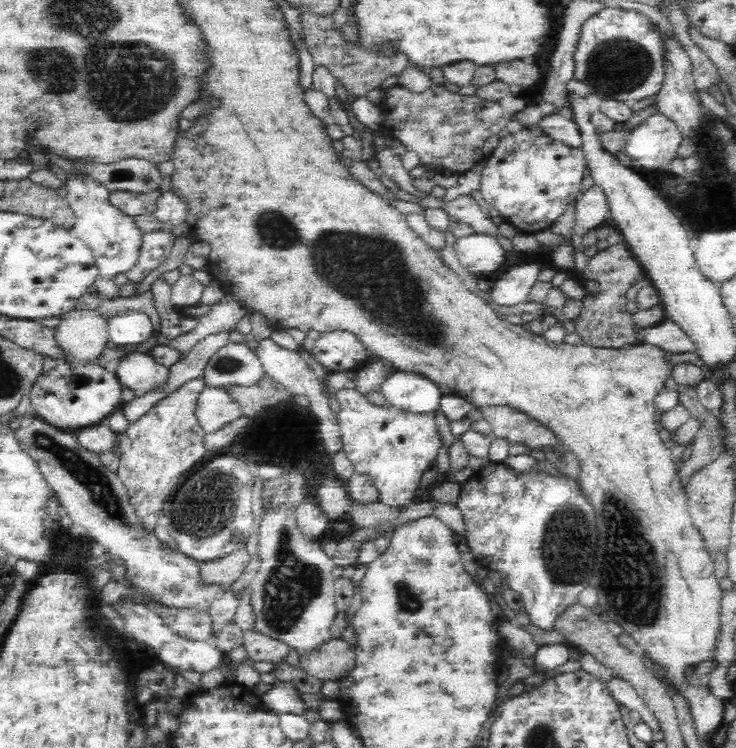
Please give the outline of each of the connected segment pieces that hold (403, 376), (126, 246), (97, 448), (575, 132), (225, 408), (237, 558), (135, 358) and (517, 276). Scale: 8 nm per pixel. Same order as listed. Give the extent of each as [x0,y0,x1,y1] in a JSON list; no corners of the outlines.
[[379,371,442,414],[64,178,144,280],[70,419,119,455],[538,110,582,148],[194,387,243,434],[198,549,252,590],[116,352,168,396],[490,264,541,306]]

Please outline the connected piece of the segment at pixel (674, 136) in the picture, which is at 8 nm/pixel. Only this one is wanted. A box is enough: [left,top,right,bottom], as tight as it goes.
[623,113,682,171]

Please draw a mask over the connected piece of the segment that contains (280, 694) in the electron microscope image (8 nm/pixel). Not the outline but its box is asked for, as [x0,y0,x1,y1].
[258,681,307,716]

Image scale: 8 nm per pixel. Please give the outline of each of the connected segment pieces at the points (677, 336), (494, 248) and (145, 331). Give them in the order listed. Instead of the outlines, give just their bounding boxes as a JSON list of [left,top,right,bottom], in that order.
[[638,320,696,354],[453,233,506,277],[109,310,152,346]]

